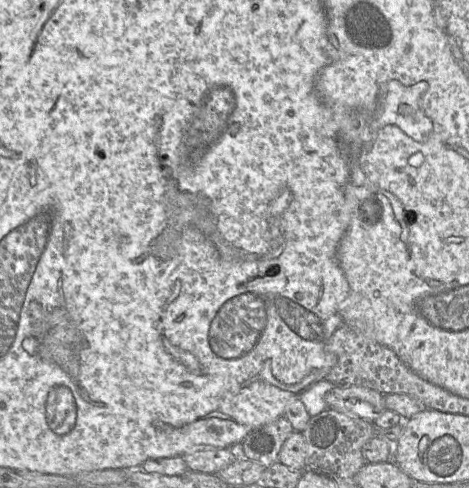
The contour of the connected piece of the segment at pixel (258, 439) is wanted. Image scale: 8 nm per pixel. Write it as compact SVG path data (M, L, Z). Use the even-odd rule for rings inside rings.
M284 416L254 428L246 434L239 445L233 445L242 458L257 461L266 467L279 462L280 449L294 431Z

